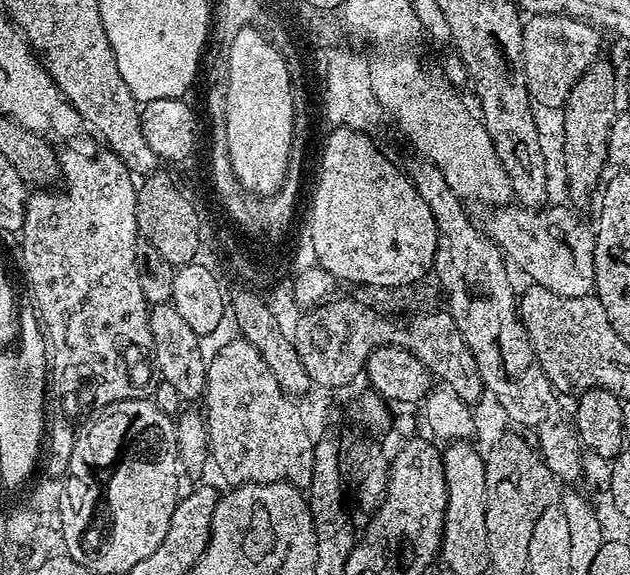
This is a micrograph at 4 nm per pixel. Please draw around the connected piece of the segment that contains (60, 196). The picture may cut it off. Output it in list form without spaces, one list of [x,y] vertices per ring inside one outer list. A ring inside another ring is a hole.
[[[72,148],[69,152],[61,151],[60,175],[64,189],[57,190],[36,190],[31,193],[26,202],[26,214],[24,215],[24,227],[19,233],[20,239],[20,260],[23,263],[24,280],[28,283],[28,288],[32,291],[31,301],[35,308],[42,308],[43,314],[39,317],[43,329],[46,331],[47,341],[51,344],[51,351],[56,354],[66,354],[67,359],[77,360],[83,364],[92,364],[93,372],[96,372],[96,380],[100,389],[99,403],[101,405],[113,404],[119,400],[132,400],[132,384],[128,384],[128,376],[120,376],[116,372],[116,364],[121,364],[126,358],[124,352],[120,352],[120,340],[125,340],[128,344],[151,345],[152,335],[150,334],[150,322],[148,321],[148,309],[150,307],[148,299],[142,294],[142,286],[138,282],[138,266],[134,266],[134,254],[136,253],[136,241],[138,233],[136,231],[136,190],[137,181],[133,173],[128,171],[128,167],[122,163],[113,152],[101,150],[97,156],[87,156],[84,152]]]

